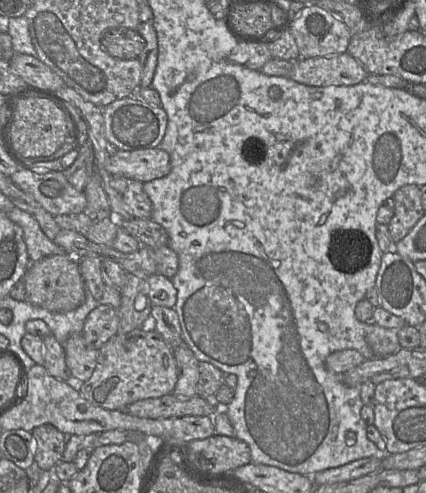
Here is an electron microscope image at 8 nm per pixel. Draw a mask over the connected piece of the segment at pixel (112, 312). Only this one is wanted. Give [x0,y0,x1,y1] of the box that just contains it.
[82,304,118,350]

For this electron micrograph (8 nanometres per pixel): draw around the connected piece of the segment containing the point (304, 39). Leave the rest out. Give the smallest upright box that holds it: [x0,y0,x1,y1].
[289,4,352,58]

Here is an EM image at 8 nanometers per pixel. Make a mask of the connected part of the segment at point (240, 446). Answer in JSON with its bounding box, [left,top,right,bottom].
[182,435,251,475]

